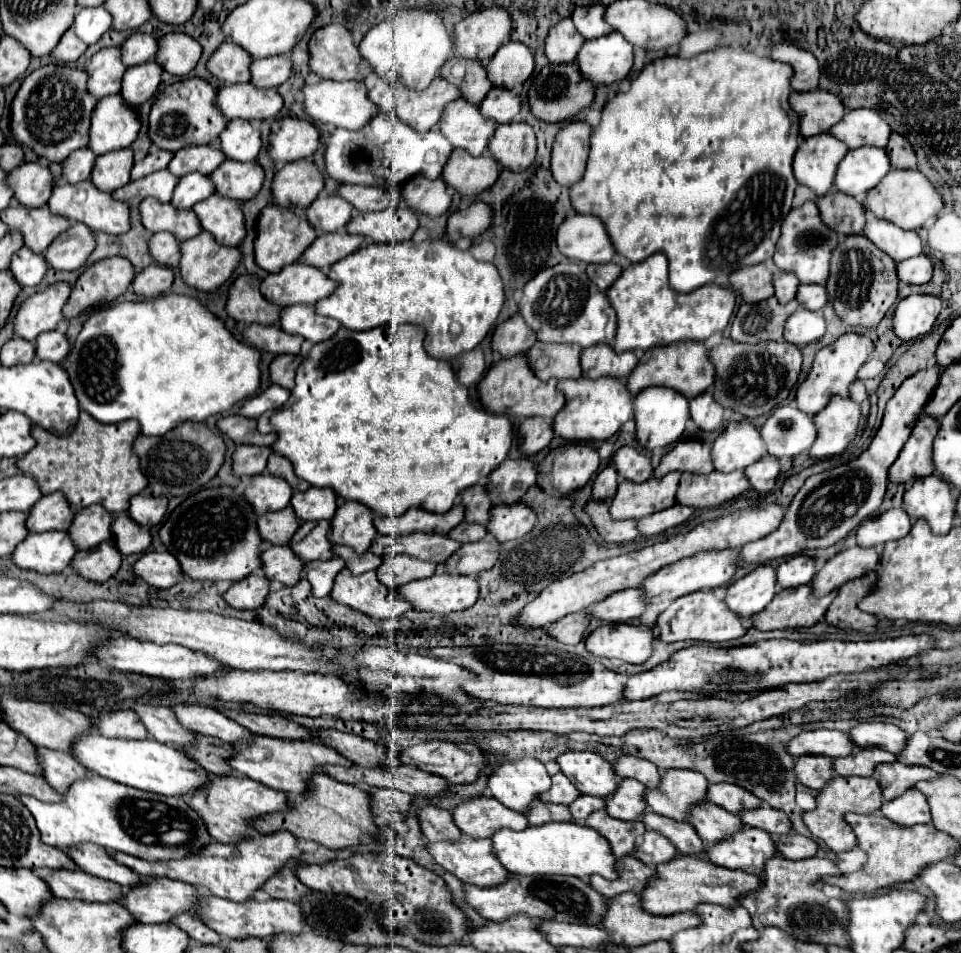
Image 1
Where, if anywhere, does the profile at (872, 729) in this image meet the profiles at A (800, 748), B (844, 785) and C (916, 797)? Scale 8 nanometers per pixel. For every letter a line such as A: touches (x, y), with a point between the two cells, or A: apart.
A: touches (851, 739)
B: apart
C: apart

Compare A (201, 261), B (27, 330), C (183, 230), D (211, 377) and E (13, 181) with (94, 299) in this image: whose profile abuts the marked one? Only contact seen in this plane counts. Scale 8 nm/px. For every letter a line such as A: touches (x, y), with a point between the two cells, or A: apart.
A: apart
B: touches (64, 304)
C: apart
D: touches (102, 307)
E: apart

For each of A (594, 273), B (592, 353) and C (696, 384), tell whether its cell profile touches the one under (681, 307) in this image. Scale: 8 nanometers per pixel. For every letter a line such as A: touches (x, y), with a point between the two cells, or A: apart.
A: touches (614, 281)
B: touches (622, 352)
C: touches (671, 344)

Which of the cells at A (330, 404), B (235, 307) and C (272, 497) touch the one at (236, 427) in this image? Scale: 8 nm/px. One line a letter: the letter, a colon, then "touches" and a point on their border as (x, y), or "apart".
A: touches (266, 433)
B: apart
C: apart

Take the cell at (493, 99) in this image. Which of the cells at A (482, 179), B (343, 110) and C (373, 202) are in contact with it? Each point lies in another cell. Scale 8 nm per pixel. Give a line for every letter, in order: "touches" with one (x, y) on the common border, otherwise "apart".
A: apart
B: apart
C: apart

